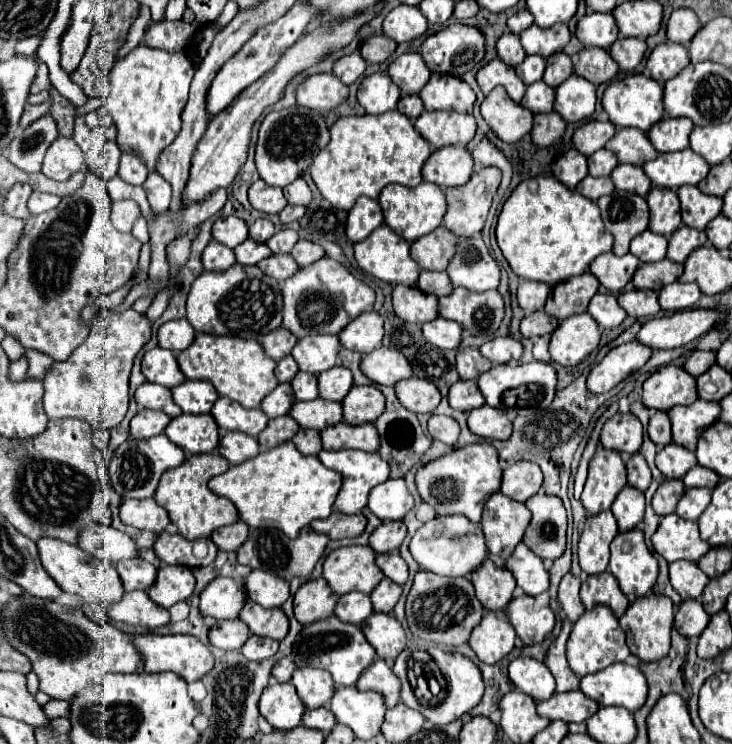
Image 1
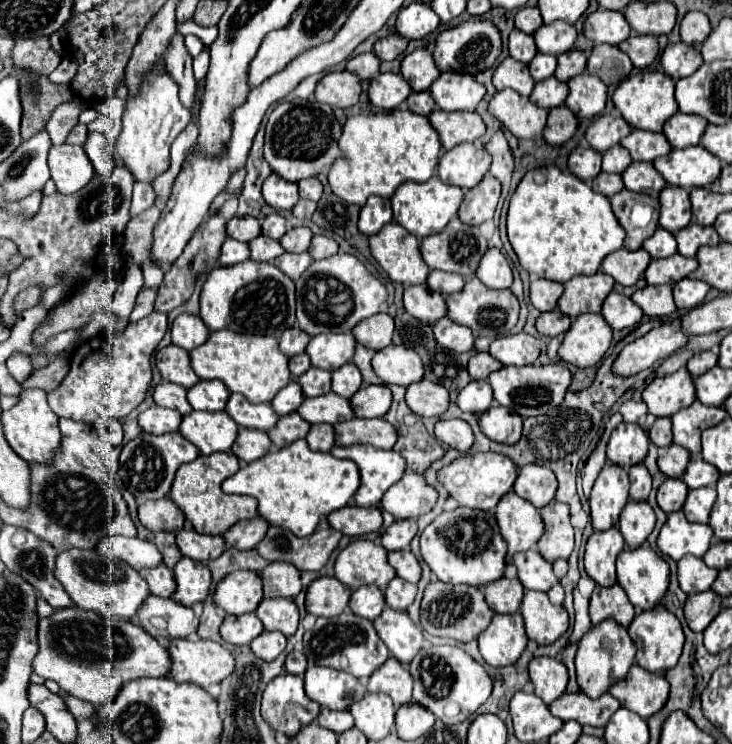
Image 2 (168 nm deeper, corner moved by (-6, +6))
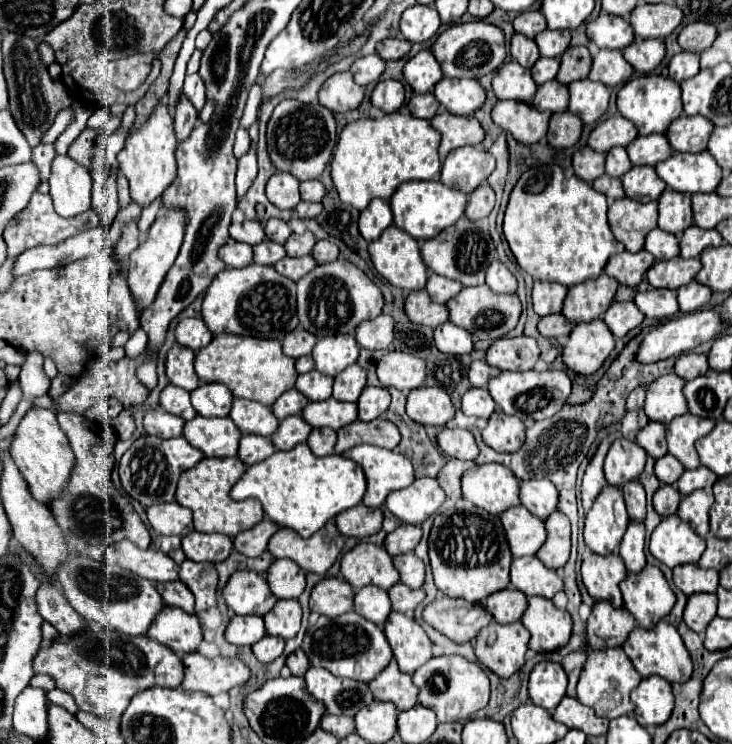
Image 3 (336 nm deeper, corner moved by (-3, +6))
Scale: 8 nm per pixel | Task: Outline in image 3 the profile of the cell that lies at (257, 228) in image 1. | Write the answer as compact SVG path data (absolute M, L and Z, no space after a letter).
M271 218L271 220L267 220L267 224L265 224L265 236L267 236L269 240L273 240L273 242L285 244L287 238L291 236L291 228L289 228L287 222L283 222L283 220L279 220L279 218Z

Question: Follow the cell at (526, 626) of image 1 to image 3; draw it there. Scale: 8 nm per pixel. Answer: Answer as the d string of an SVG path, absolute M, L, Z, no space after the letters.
M529 598L527 610L521 616L523 626L529 630L529 648L535 652L555 652L569 642L571 616L567 610L559 610L547 598Z

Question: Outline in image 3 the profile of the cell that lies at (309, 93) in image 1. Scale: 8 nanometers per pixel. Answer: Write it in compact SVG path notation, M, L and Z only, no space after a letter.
M337 72L319 88L319 102L331 112L347 112L361 104L363 94L365 90L355 84L351 72Z

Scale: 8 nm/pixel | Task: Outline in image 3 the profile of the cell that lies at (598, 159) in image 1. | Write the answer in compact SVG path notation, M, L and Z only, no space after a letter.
M615 146L615 150L609 150L605 160L605 172L613 178L619 178L627 170L631 170L631 160L627 156L627 150L623 146Z

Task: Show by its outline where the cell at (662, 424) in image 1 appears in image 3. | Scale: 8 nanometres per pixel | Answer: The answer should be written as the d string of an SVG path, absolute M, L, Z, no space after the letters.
M649 422L641 432L637 434L637 444L645 448L649 456L655 460L667 454L667 442L665 442L665 426L659 422Z

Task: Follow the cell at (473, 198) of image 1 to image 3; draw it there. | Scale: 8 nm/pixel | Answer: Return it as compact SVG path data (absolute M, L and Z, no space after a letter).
M483 182L479 188L475 188L469 194L469 202L467 202L467 210L465 216L471 220L479 220L489 216L489 212L495 206L495 192L491 190L491 186L487 182Z

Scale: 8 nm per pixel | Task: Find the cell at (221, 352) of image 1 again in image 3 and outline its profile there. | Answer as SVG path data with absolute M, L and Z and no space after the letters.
M235 334L213 336L211 344L195 354L195 372L201 382L221 382L233 392L233 396L257 400L265 406L271 406L283 392L291 390L297 378L295 360L283 354L279 340Z

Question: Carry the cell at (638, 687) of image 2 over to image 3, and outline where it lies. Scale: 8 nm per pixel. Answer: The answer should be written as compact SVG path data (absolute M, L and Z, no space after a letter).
M643 678L631 692L631 702L635 706L633 714L641 726L659 726L667 722L673 710L671 684L663 678Z

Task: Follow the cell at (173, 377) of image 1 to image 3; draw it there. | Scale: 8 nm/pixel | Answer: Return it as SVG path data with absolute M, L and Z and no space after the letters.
M175 344L169 350L167 360L165 360L165 372L167 372L169 382L179 388L185 388L189 392L199 386L199 378L191 366L191 358L195 358L195 352Z

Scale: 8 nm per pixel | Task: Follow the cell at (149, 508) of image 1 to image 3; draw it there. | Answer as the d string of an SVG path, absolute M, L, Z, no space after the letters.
M177 502L171 504L157 504L157 506L149 506L145 508L147 518L151 528L157 534L163 536L185 536L193 530L193 520L191 520L191 510L179 506Z

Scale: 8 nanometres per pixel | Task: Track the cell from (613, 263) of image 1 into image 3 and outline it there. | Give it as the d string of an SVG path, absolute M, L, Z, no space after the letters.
M625 250L625 252L609 258L605 272L623 286L637 286L653 262L655 262L655 258L645 250L641 250L637 254Z

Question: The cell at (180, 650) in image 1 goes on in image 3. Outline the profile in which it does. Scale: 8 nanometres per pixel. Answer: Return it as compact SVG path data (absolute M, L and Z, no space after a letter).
M191 652L183 654L181 660L185 666L185 678L181 682L183 690L199 690L215 696L249 680L249 668L239 658L209 658L201 652Z

